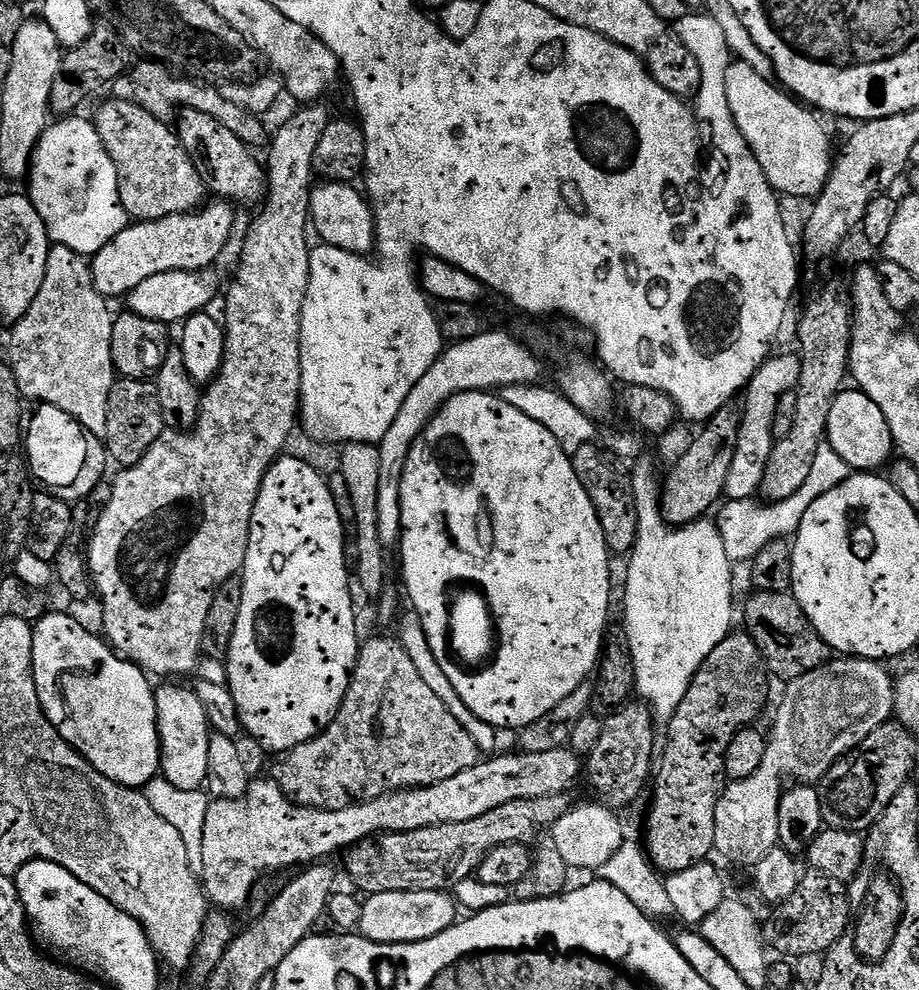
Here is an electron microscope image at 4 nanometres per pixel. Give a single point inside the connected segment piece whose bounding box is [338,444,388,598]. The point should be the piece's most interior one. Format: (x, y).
(360, 464)

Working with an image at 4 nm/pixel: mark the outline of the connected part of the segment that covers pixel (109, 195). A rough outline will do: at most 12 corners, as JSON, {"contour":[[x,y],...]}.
{"contour":[[49,123],[26,195],[91,258],[130,224],[95,123]]}

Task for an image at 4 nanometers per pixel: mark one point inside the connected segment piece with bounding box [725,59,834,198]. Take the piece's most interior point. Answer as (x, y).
(794, 150)

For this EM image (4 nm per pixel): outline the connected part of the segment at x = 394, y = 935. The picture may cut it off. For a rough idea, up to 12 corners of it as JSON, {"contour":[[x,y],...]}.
{"contour":[[447,891],[374,894],[359,935],[413,944],[457,923]]}

